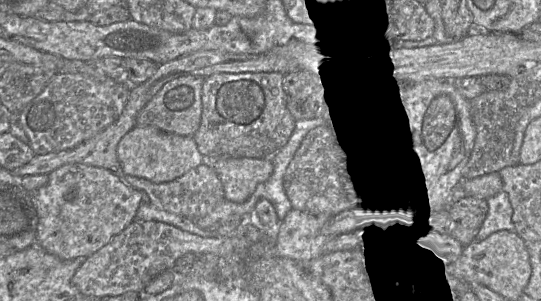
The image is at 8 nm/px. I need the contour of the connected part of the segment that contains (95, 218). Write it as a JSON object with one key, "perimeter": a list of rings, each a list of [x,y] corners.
{"perimeter":[[[66,164],[48,174],[48,183],[30,192],[37,211],[36,245],[64,260],[87,258],[99,251],[110,240],[136,220],[139,206],[144,203],[142,192],[123,183],[111,171],[84,165]]]}

